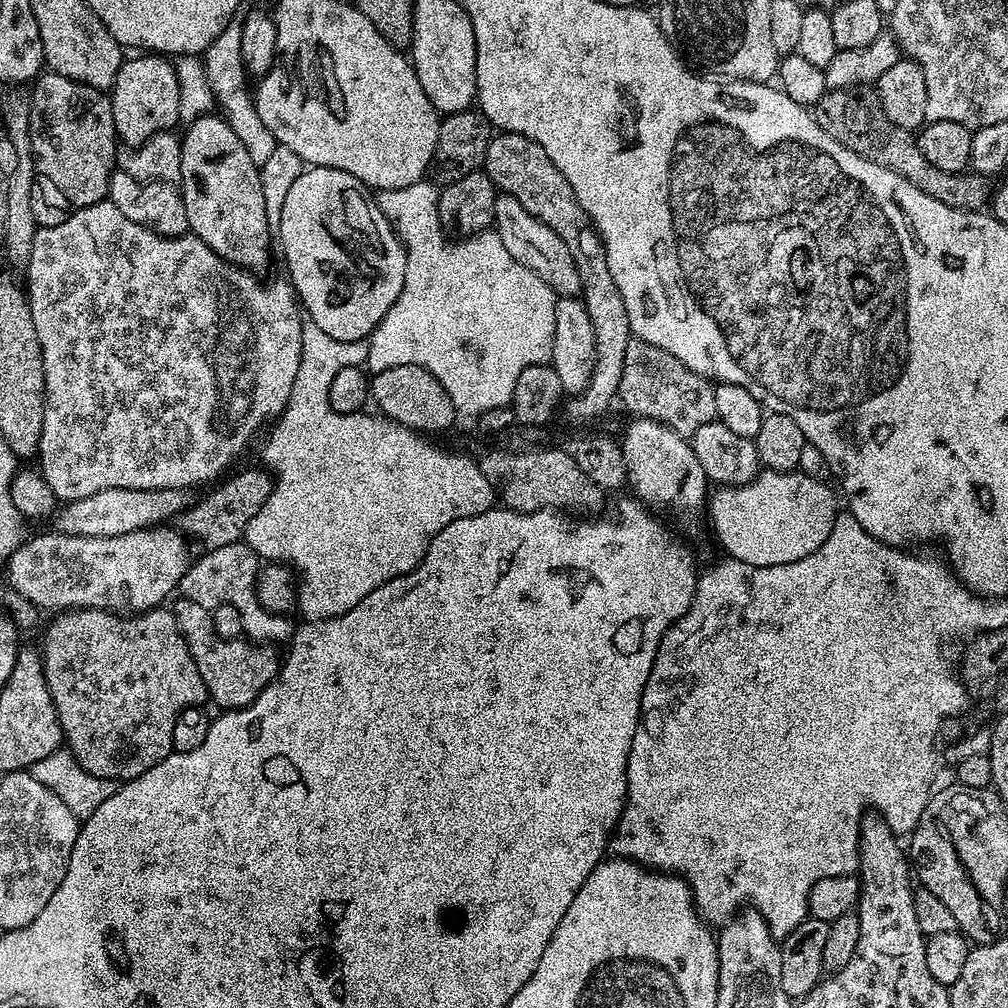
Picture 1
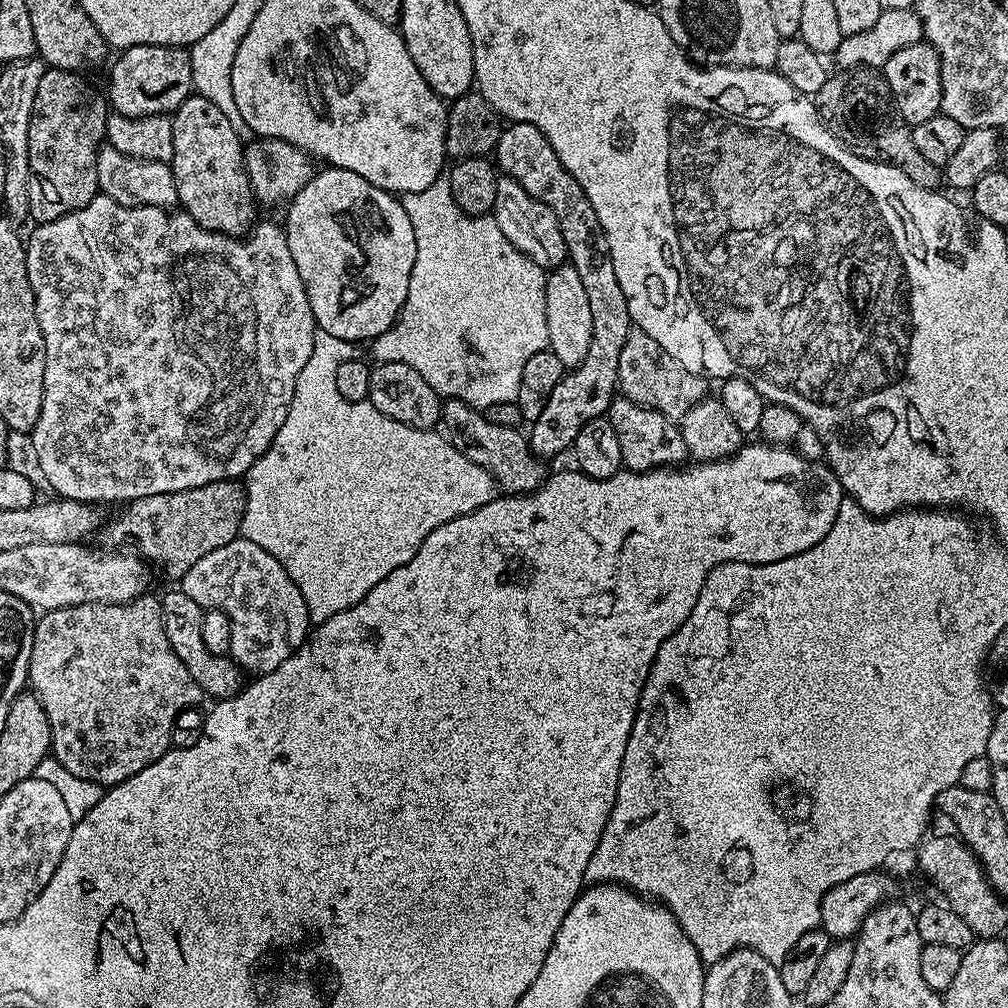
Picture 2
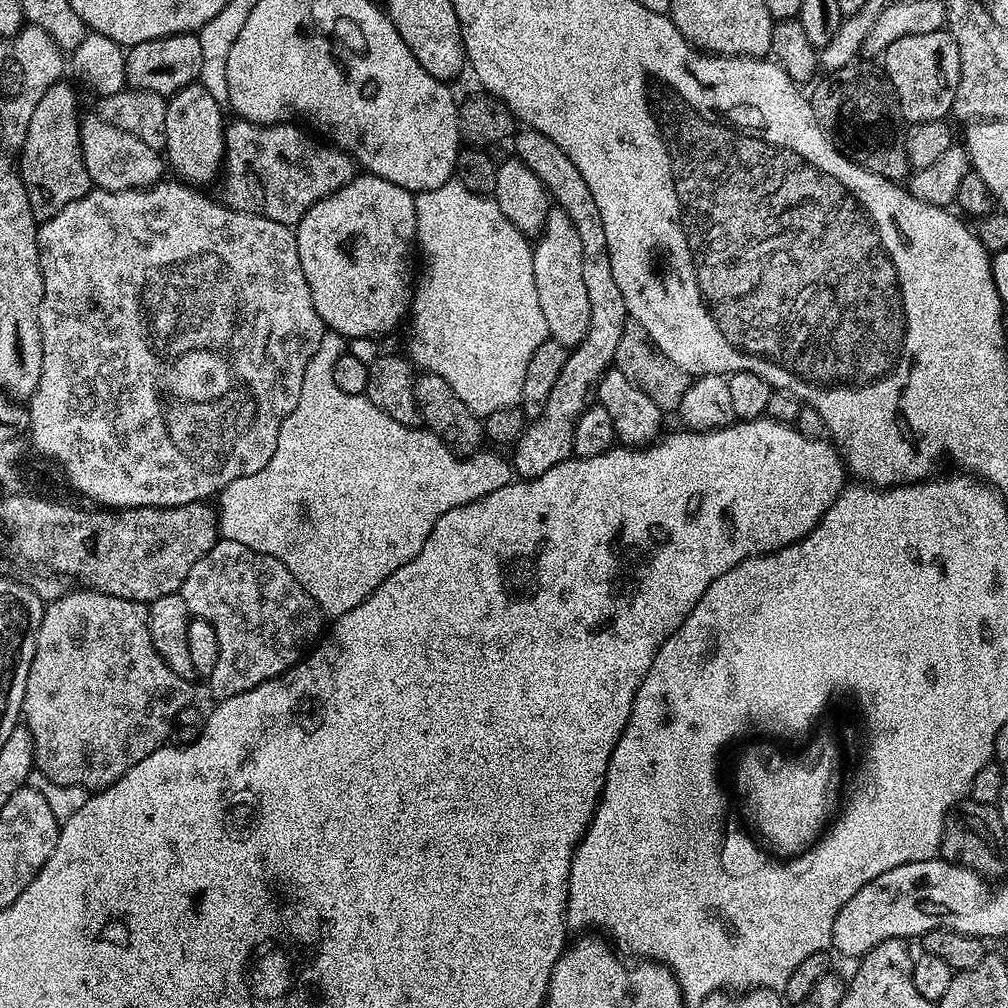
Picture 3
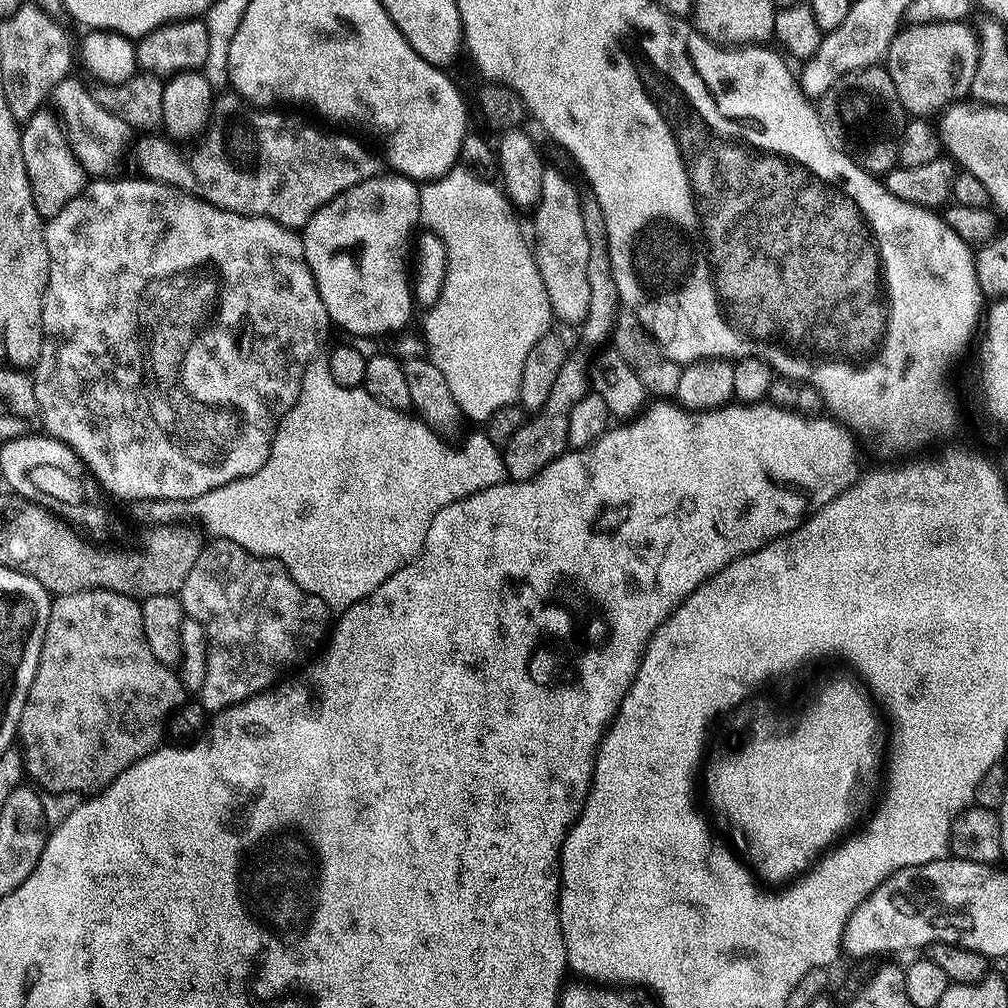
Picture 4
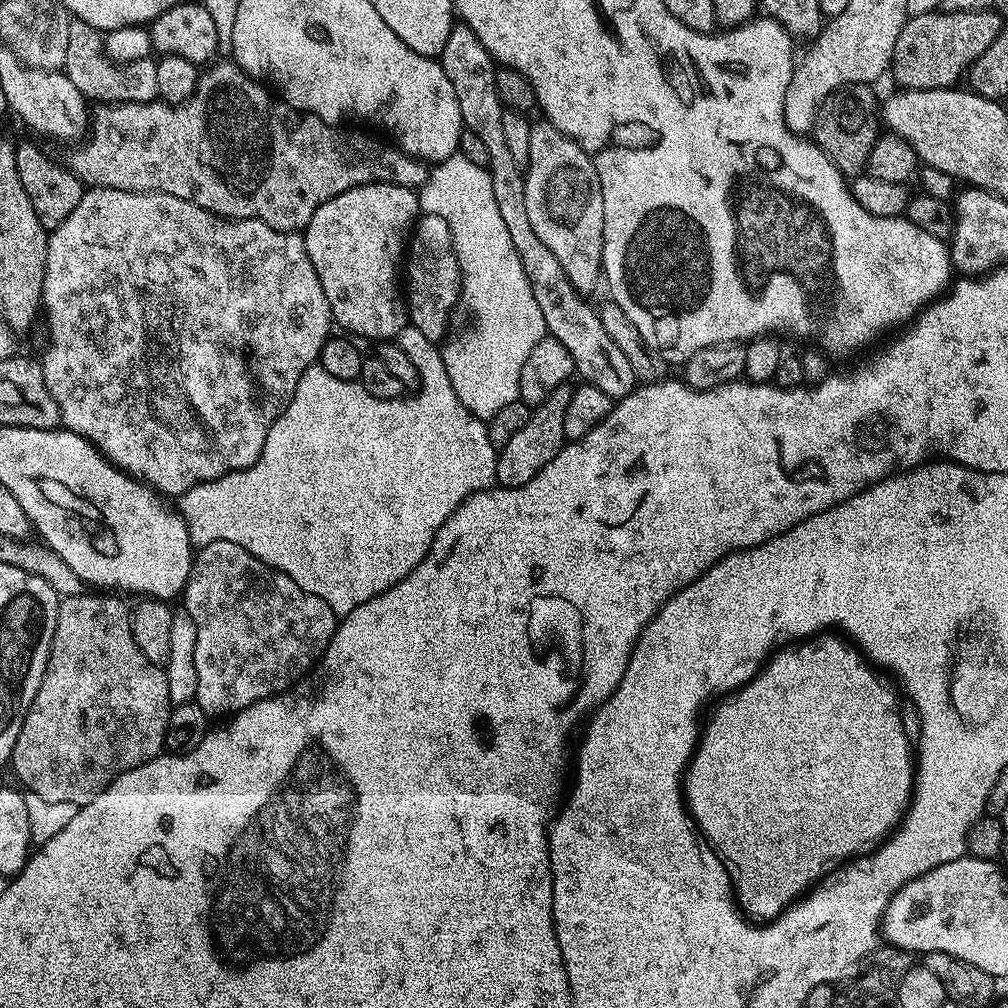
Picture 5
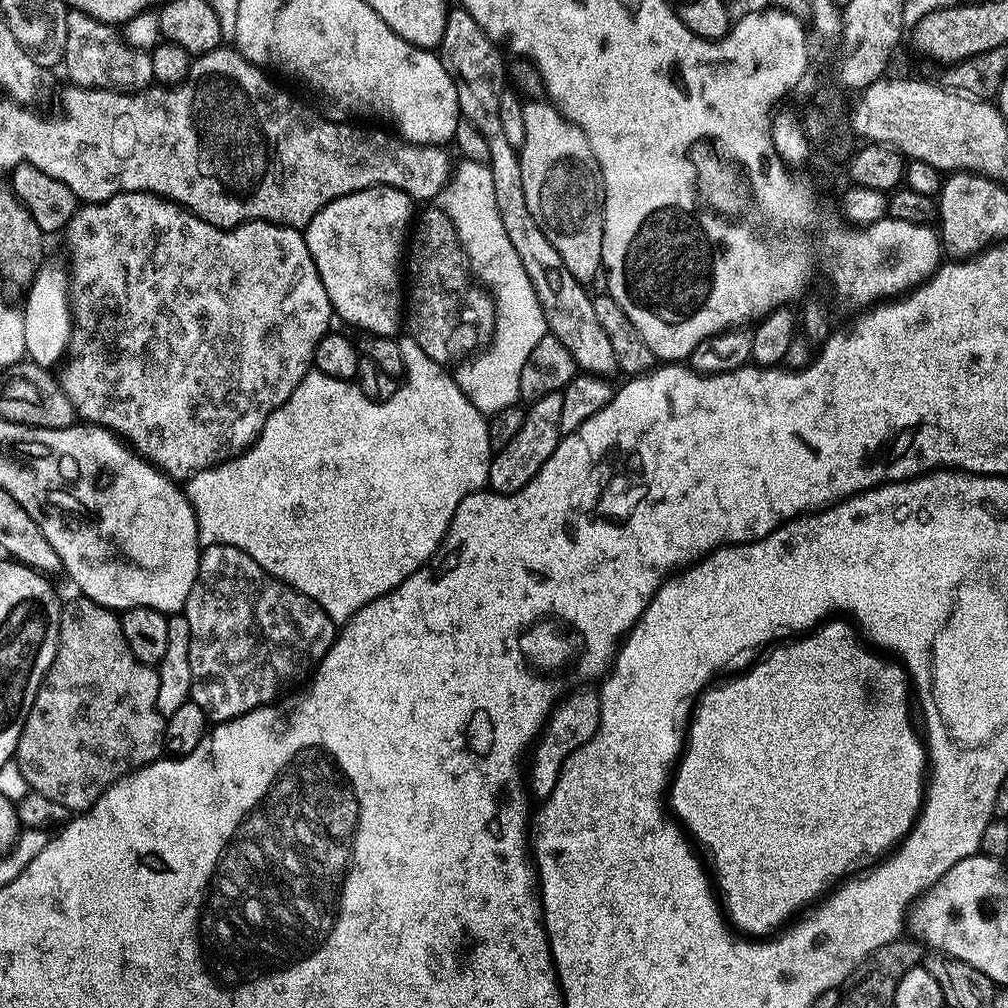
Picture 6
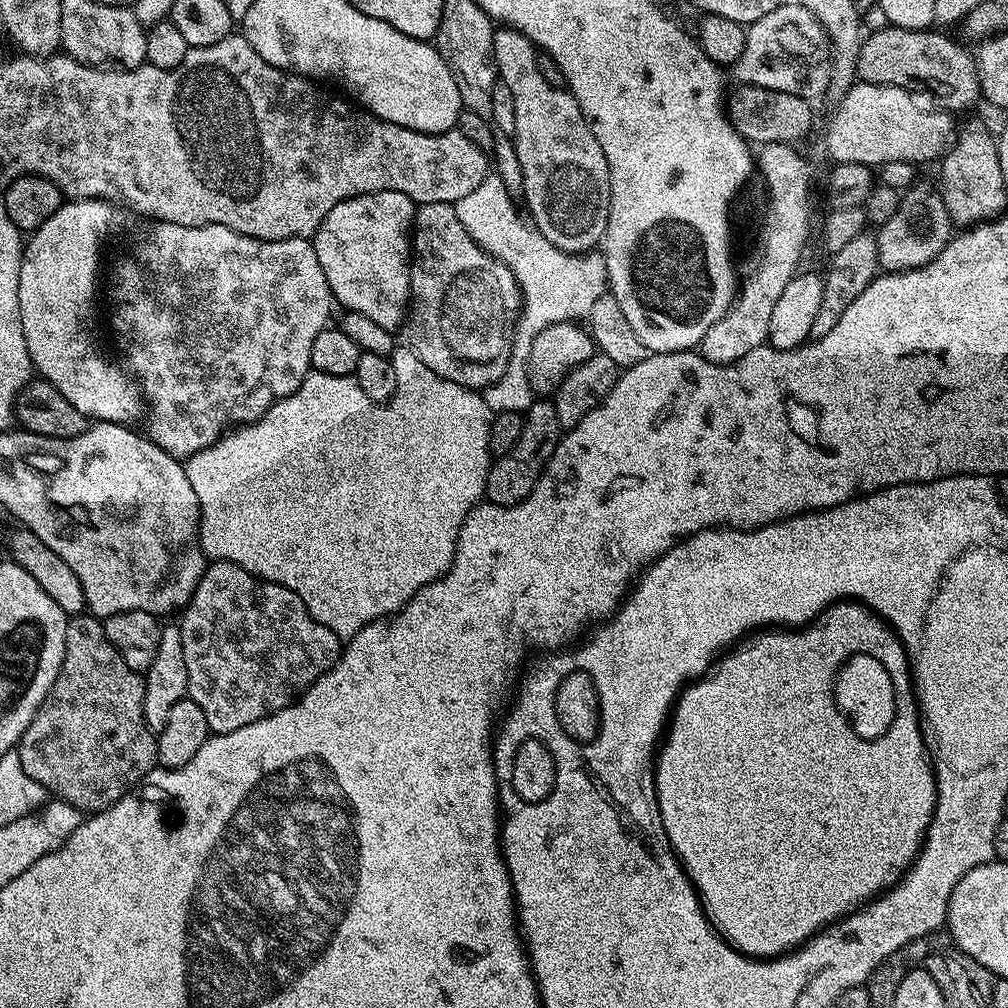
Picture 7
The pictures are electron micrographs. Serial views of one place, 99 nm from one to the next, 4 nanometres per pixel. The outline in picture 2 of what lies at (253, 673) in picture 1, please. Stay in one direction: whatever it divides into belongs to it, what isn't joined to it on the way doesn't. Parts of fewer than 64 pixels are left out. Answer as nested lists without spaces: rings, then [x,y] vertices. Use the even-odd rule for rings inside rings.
[[[182,590],[163,593],[160,596],[162,606],[162,626],[166,626],[166,638],[170,638],[170,646],[178,658],[182,658],[182,666],[190,670],[194,682],[198,682],[201,693],[205,697],[212,696],[213,701],[228,700],[237,696],[242,690],[241,669],[235,660],[228,656],[219,656],[206,650],[206,642],[202,642],[202,618],[205,609],[201,608],[194,598],[190,598]]]

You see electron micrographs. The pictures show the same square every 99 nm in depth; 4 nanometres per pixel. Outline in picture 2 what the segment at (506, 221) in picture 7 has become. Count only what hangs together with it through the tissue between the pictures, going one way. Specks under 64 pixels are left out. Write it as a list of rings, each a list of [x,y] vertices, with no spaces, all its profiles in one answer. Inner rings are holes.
[[[447,178],[434,181],[430,186],[426,186],[426,190],[403,193],[402,199],[406,214],[410,214],[410,226],[414,226],[414,238],[416,239],[414,270],[410,274],[410,290],[406,294],[406,302],[402,306],[396,323],[371,341],[370,348],[372,348],[373,356],[371,359],[382,364],[402,362],[406,366],[418,370],[418,374],[422,374],[422,378],[426,378],[426,382],[430,382],[432,389],[441,398],[461,400],[472,408],[483,410],[495,403],[515,401],[518,386],[522,382],[522,366],[526,366],[527,360],[533,354],[538,354],[548,348],[546,298],[544,297],[545,269],[540,268],[526,254],[522,254],[515,248],[510,242],[510,238],[506,238],[506,234],[502,234],[502,230],[498,230],[498,222],[493,216],[490,214],[469,216],[468,213],[460,211],[458,202],[454,202],[454,194],[450,194],[450,182]]]

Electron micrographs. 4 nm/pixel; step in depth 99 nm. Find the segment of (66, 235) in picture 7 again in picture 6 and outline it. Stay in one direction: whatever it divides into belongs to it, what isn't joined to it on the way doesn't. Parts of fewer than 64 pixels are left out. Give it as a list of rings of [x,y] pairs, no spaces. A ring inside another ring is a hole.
[[[41,263],[32,283],[27,285],[28,301],[22,307],[27,359],[33,364],[40,364],[51,369],[65,359],[72,341],[72,301],[70,299],[70,276],[60,264]]]

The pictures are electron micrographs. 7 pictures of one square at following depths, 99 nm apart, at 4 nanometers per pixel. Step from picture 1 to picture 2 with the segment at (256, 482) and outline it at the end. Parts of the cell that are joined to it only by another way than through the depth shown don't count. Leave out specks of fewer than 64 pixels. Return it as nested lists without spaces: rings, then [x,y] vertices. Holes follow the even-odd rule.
[[[239,479],[219,480],[170,494],[154,494],[131,501],[125,507],[128,509],[113,522],[112,532],[124,540],[133,540],[135,551],[145,561],[164,564],[165,574],[180,582],[198,558],[206,558],[210,550],[218,550],[218,546],[226,546],[226,542],[240,536],[247,501],[248,493]]]

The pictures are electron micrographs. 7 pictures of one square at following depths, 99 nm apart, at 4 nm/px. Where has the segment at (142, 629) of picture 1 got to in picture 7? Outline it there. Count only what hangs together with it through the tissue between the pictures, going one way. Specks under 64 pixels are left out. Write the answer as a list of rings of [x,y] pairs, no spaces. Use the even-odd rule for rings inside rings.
[[[91,614],[73,616],[66,626],[66,646],[58,678],[18,745],[22,770],[55,799],[65,800],[81,814],[106,810],[132,791],[147,772],[157,767],[156,736],[144,717],[144,677],[135,672],[106,638],[103,623]]]

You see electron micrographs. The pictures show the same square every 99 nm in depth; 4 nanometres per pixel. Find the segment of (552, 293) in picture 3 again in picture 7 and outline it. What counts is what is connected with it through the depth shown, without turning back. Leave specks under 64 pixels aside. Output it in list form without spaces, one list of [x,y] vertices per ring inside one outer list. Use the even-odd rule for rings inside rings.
[[[497,27],[494,31],[494,62],[499,83],[514,94],[514,143],[518,162],[522,162],[524,190],[522,200],[528,203],[527,215],[531,223],[558,250],[563,252],[591,252],[604,239],[610,210],[610,174],[606,154],[598,146],[598,138],[590,130],[578,102],[563,87],[555,88],[544,77],[536,61],[538,49],[530,38],[513,28]]]

